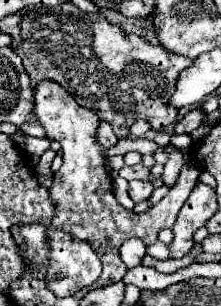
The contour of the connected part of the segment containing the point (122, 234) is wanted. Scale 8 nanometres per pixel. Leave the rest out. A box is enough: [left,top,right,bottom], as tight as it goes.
[34,79,200,287]

